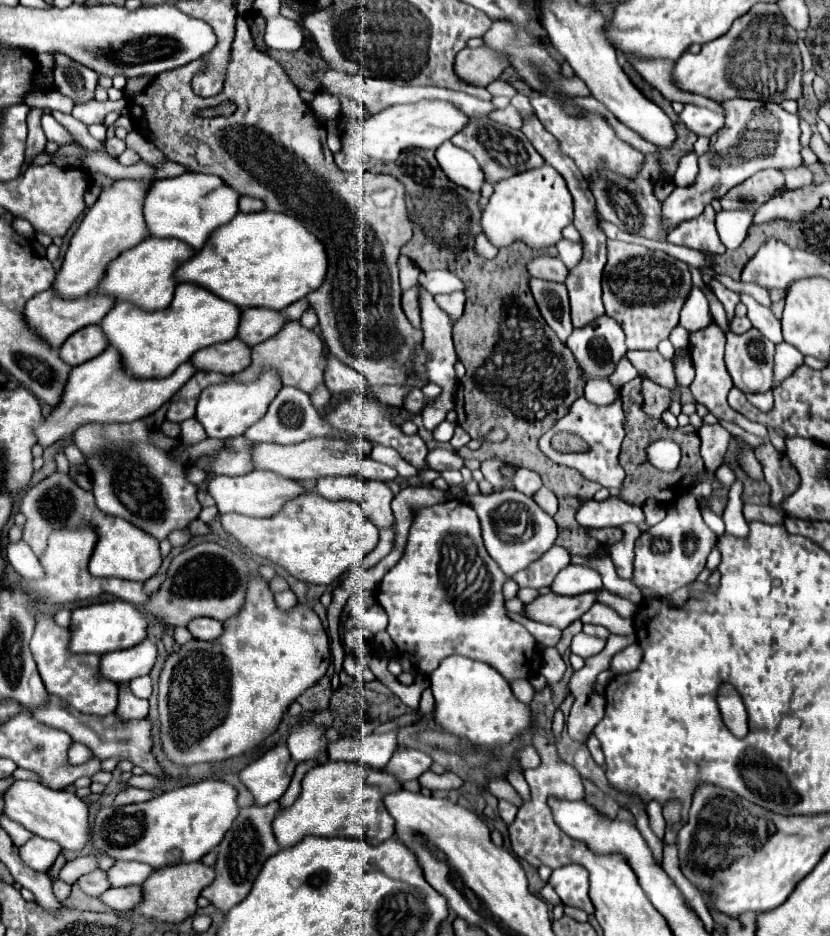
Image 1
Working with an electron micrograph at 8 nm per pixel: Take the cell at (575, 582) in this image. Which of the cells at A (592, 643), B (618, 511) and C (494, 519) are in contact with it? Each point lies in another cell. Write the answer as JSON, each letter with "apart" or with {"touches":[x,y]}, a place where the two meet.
{"A":"apart","B":"apart","C":"apart"}

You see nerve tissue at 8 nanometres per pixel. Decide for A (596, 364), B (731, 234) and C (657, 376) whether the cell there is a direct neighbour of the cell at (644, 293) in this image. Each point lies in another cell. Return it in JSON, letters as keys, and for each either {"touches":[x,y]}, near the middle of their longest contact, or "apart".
{"A":{"touches":[621,328]},"B":"apart","C":{"touches":[642,349]}}

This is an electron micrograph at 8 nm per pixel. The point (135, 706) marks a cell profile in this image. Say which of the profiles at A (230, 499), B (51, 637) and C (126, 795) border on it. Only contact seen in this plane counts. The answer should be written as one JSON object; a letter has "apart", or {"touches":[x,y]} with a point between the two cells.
{"A":"apart","B":{"touches":[118,697]},"C":"apart"}

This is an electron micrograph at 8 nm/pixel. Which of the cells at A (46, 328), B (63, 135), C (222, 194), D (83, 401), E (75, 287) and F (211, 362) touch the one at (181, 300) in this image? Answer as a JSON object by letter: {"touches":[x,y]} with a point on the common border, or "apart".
{"A":{"touches":[108,313]},"B":"apart","C":"apart","D":{"touches":[144,378]},"E":"apart","F":{"touches":[211,345]}}

